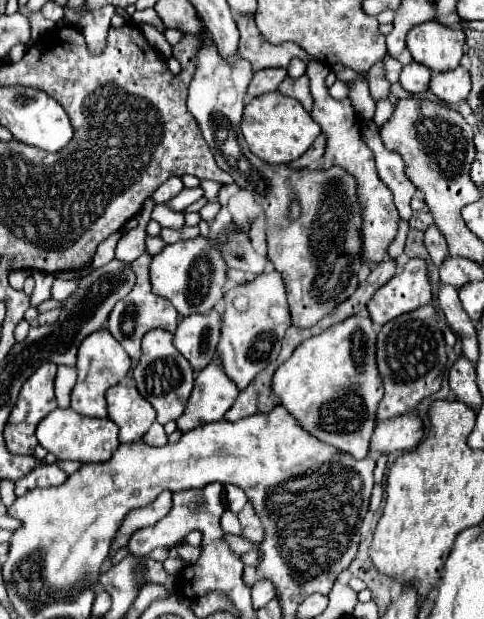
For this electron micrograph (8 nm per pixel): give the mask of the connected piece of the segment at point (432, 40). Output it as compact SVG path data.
M430 20L414 26L406 40L412 58L434 72L454 70L454 66L460 64L464 46L462 28L448 28L436 20Z

